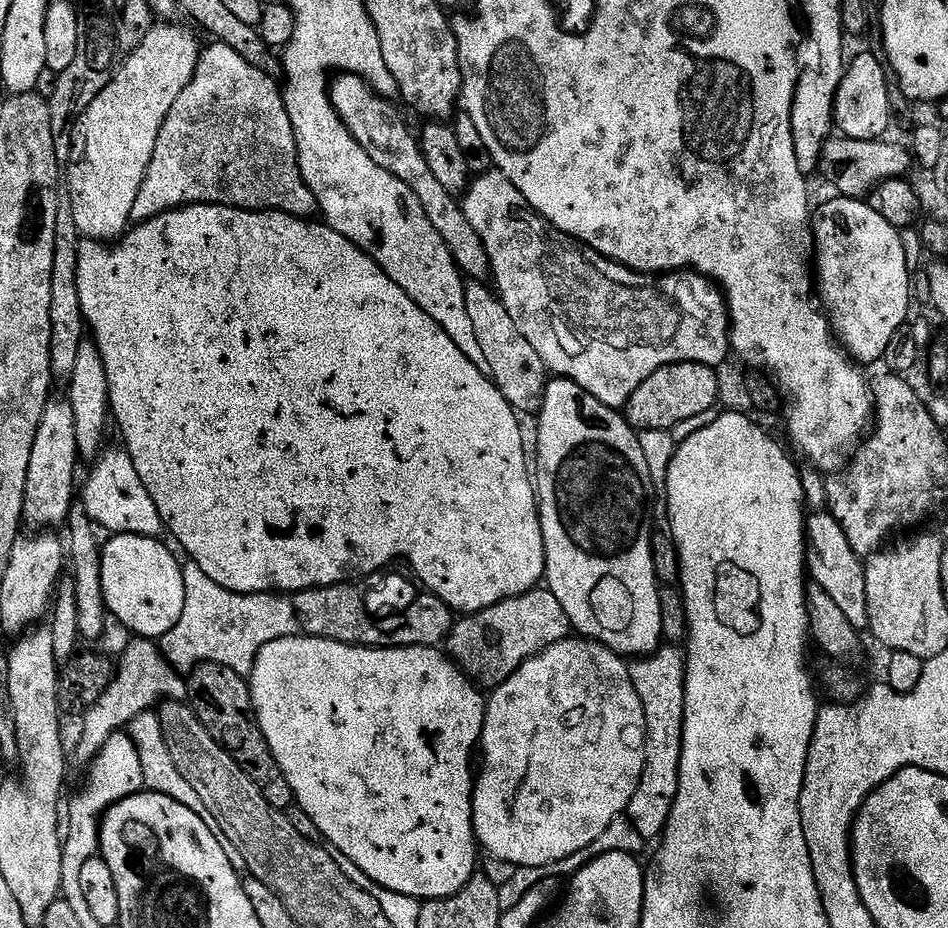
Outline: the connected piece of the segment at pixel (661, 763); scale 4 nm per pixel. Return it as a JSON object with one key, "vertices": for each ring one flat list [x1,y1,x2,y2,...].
{"vertices":[[661,646,649,656,633,659,628,664,634,690,642,698,642,710,646,714,646,762,642,770,642,782,627,810,628,821,642,834,645,842,659,841,668,824,674,798,678,794,680,763,682,762,682,730,686,714,686,656,679,647]]}

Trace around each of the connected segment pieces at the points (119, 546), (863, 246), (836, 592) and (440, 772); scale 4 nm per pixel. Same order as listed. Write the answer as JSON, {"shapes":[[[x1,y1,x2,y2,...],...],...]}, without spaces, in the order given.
{"shapes":[[[116,534,109,540,112,541,105,543,100,553,102,594,107,615,116,616,122,627,137,632,135,635,145,640,156,642,160,640,159,636,167,637,168,632,178,626,178,618,182,618,182,606,186,606,186,586,181,561,176,561,175,554,160,538]],[[837,195,836,200,828,200,820,209,815,209,812,216,812,239,814,241,814,280,818,285,818,296,822,301,823,307,826,309,826,315,831,323,832,331,837,340,846,349,849,357,857,365,872,364,883,361,886,354,886,348,890,340,896,334,900,327,909,323,908,307,914,304,913,273,907,268,906,252,902,248,902,238,900,237,901,229,890,226,890,222,886,222,886,218,882,218,882,214,878,214,878,210,874,210,867,202,860,198,850,196]],[[813,512,807,517,804,525,804,539,806,541,806,572,811,583,822,586,826,594,830,594,840,609,842,615,850,621,850,626,857,630,867,629,868,611,866,610,866,574,865,561,850,546,846,538,846,530,838,526,831,512]],[[297,634,262,646,254,662,250,677,252,705,260,723,262,734,278,762,286,782,290,782,295,803,310,818,314,818,318,830,322,830,324,840,337,847,358,870,366,874,379,888,406,894,421,902,441,900,458,894,478,872,476,852,478,841,472,825,472,790,474,787,474,764,472,751,477,751,480,735,484,732,485,697,481,689,469,680,453,662,436,646,426,648,366,648,354,644,339,644,333,640,323,640,317,636]]]}

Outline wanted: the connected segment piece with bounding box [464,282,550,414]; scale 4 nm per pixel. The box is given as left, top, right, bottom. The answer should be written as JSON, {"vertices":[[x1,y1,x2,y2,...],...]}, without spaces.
{"vertices":[[465,283,464,297,470,322,474,322,474,338,478,338,478,346,482,346,488,375,517,413,539,413,544,401,544,391,548,389,550,373,542,358,538,358,538,350,534,350,534,346,526,342,526,337,520,333,518,326,514,326,514,318,510,318,506,306,487,283]]}

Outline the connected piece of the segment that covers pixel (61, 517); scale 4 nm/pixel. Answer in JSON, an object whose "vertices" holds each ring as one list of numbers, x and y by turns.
{"vertices":[[67,398,49,399,46,410,42,414,42,422,38,422,38,434,34,438,34,451,30,454,30,470,26,470,26,498,24,499,24,519,30,525,44,524,40,526,63,525,68,519,74,497,78,492,78,480,76,484,76,435,74,434,74,410]]}

